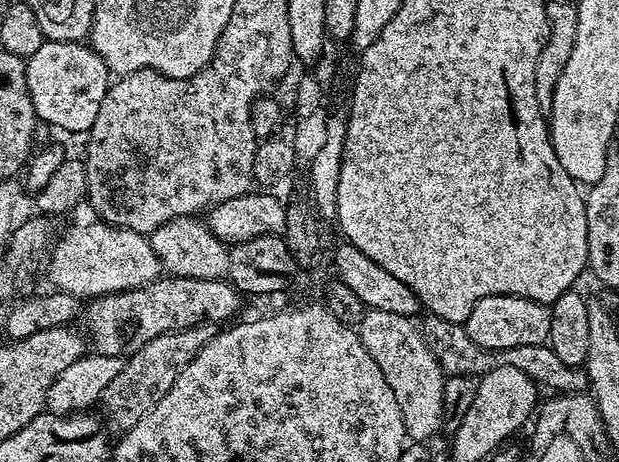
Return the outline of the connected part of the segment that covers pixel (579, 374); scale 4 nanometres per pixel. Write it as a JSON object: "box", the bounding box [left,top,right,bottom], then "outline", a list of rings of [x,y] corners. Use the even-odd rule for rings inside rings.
{"box":[426,318,589,393],"outline":[[[432,318],[430,322],[426,334],[433,340],[435,359],[441,365],[444,376],[470,375],[480,377],[501,366],[512,366],[514,369],[523,371],[540,388],[552,387],[555,390],[552,392],[555,393],[583,393],[588,390],[589,384],[586,370],[583,367],[565,365],[565,361],[561,361],[561,357],[557,357],[557,353],[553,353],[550,345],[541,343],[537,345],[517,345],[513,349],[490,351],[484,347],[479,347],[469,337],[464,324],[450,323],[437,318]],[[433,338],[435,338],[435,341]]]}

